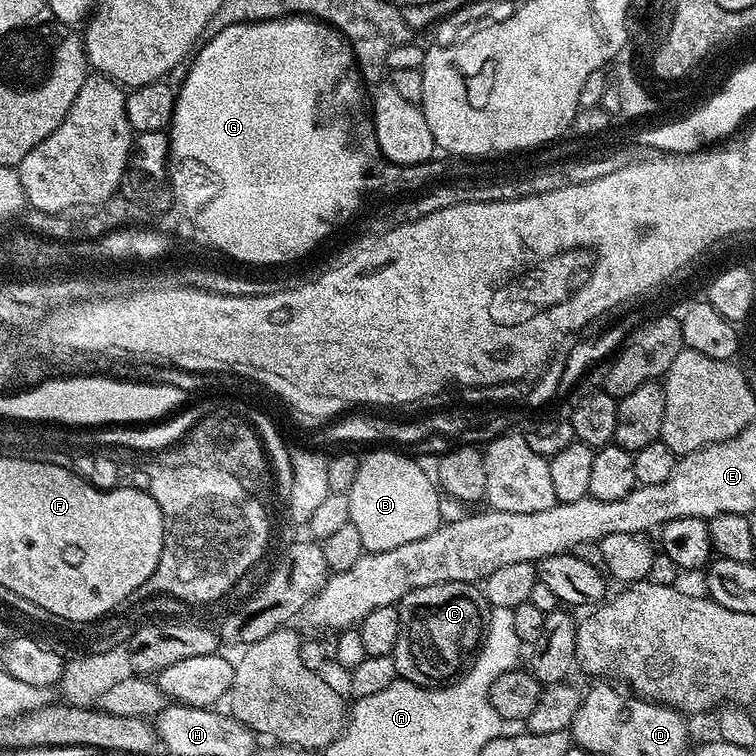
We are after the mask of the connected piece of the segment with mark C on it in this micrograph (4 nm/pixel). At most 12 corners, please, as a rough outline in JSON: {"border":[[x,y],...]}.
{"border":[[442,582],[403,596],[399,679],[447,688],[486,635],[485,593]]}

